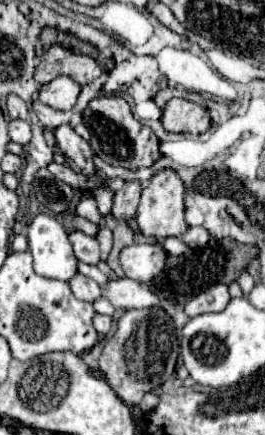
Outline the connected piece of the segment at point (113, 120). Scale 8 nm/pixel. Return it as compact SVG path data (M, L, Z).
M120 96L94 98L84 110L82 118L86 128L90 130L90 146L94 154L112 166L120 166L126 170L140 170L140 168L150 168L162 156L158 150L160 142L156 134L132 116L128 102Z

